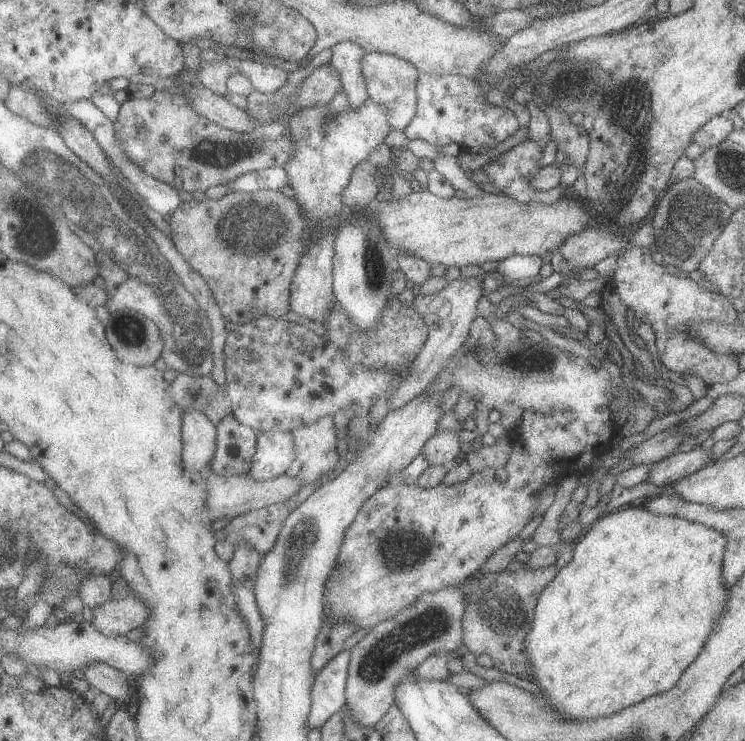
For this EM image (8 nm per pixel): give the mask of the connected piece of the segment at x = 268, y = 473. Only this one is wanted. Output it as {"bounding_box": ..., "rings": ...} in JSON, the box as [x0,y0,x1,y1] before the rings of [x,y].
{"bounding_box":[248,431,297,480],"rings":[[[291,431],[258,433],[257,450],[248,474],[253,480],[273,480],[287,475],[296,458],[297,446]]]}

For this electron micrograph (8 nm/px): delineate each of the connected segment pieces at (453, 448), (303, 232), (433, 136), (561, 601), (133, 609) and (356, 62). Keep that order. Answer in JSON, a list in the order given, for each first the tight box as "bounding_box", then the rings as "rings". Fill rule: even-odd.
[{"bounding_box":[423,429,462,466],"rings":[[[440,429],[427,441],[423,452],[430,466],[450,465],[462,453],[461,445],[459,431]]]},{"bounding_box":[168,190,317,325],"rings":[[[262,190],[253,193],[245,191],[232,191],[228,195],[224,195],[217,200],[211,198],[205,198],[204,200],[191,199],[189,202],[183,202],[181,206],[175,210],[175,214],[168,218],[171,225],[171,238],[175,242],[176,246],[186,253],[189,264],[193,266],[193,270],[197,270],[209,284],[213,296],[217,298],[219,306],[221,306],[224,317],[231,322],[235,322],[239,325],[255,322],[257,318],[281,318],[285,317],[291,308],[292,297],[292,284],[295,280],[295,274],[299,268],[303,259],[303,254],[307,249],[307,244],[311,242],[311,236],[317,232],[315,228],[311,228],[305,212],[303,212],[302,206],[297,202],[296,198],[289,198],[283,194],[283,190]]]},{"bounding_box":[406,72,521,154],"rings":[[[421,72],[417,80],[417,90],[418,111],[406,130],[412,141],[421,139],[438,147],[454,143],[461,151],[485,154],[521,128],[515,112],[489,103],[481,86],[472,78]]]},{"bounding_box":[524,502,728,722],"rings":[[[640,502],[601,515],[601,518],[585,532],[583,538],[572,545],[573,555],[569,564],[559,571],[549,586],[546,586],[538,600],[535,622],[531,628],[531,634],[525,640],[524,652],[527,652],[527,658],[531,662],[531,674],[533,674],[528,679],[539,685],[541,691],[543,690],[542,696],[551,702],[551,706],[555,706],[555,710],[559,710],[559,714],[565,720],[577,720],[577,722],[591,721],[618,713],[627,706],[641,702],[649,696],[661,694],[675,686],[681,673],[697,658],[707,636],[717,624],[721,612],[725,610],[728,587],[723,584],[723,578],[721,578],[725,543],[725,536],[717,530],[707,528],[699,522],[687,522],[677,516],[651,514]]]},{"bounding_box":[92,594,151,637],"rings":[[[131,594],[123,600],[111,600],[92,610],[93,620],[97,630],[110,637],[123,636],[143,627],[151,610]]]},{"bounding_box":[331,40,370,108],"rings":[[[345,40],[335,44],[331,52],[331,62],[343,78],[343,88],[349,94],[352,108],[361,108],[370,98],[363,74],[363,58],[367,56],[367,50],[353,40]]]}]

